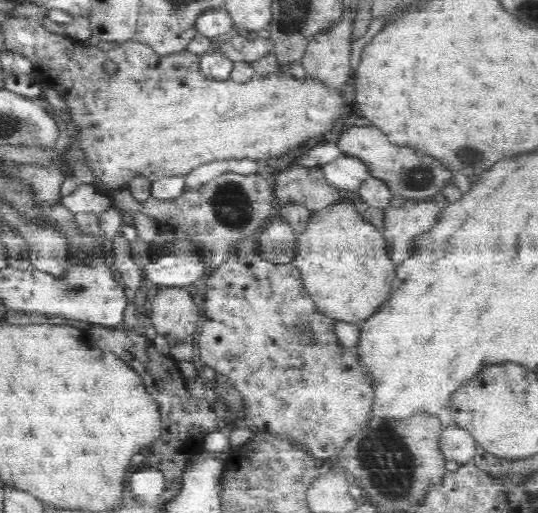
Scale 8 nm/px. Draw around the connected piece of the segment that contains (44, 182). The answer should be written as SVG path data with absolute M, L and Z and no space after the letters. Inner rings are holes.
M19 164L19 176L31 183L37 193L37 199L50 203L59 195L64 175L58 168Z

